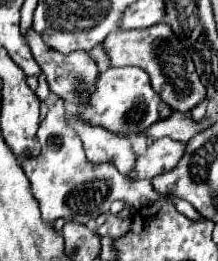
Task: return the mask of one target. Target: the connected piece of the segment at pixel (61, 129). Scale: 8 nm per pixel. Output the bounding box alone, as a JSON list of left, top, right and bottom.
[18,101,200,223]

